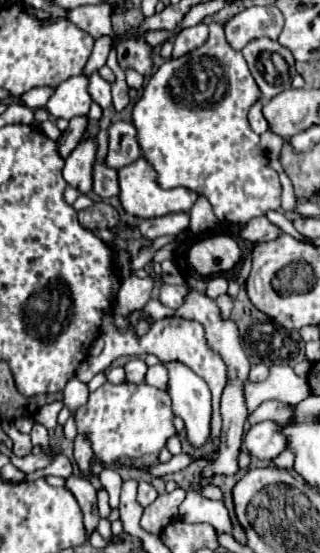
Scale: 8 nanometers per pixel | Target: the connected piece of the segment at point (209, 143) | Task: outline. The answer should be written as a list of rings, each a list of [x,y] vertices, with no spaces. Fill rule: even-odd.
[[[209,23],[209,39],[185,57],[163,63],[133,107],[133,125],[137,127],[141,151],[157,169],[159,185],[165,189],[181,185],[205,195],[217,219],[233,225],[245,225],[269,209],[279,209],[281,185],[277,171],[267,167],[267,157],[259,147],[259,135],[247,123],[247,113],[259,99],[261,89],[251,77],[243,55],[227,43],[219,23]],[[175,77],[207,77],[207,85],[223,85],[225,93],[219,101],[189,105],[171,95]]]

